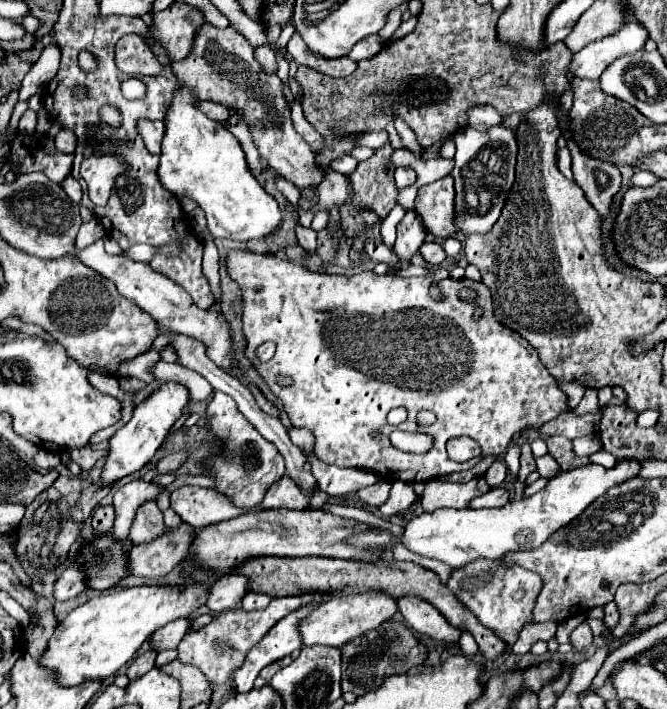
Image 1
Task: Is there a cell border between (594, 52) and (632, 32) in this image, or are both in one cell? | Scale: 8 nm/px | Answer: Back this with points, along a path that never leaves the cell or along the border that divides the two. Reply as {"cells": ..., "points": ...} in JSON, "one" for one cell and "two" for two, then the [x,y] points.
{"cells":"one","points":[[613,47]]}

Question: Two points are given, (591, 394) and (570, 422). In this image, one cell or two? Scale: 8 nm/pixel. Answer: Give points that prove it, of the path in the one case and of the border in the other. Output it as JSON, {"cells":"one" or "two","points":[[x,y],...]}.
{"cells":"two","points":[[576,410],[578,414],[587,414],[599,410]]}

